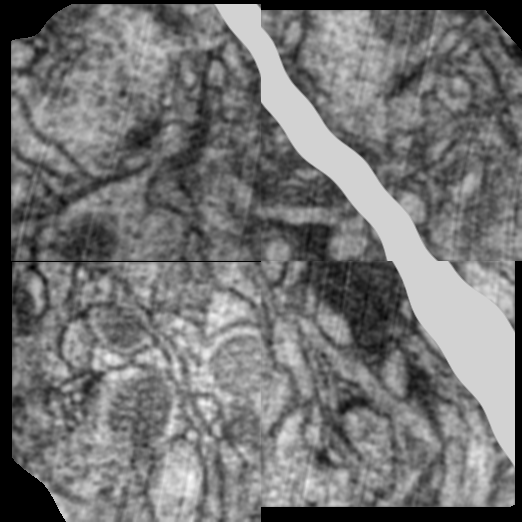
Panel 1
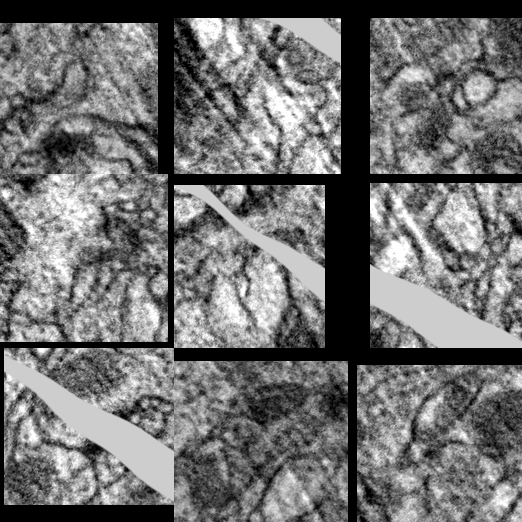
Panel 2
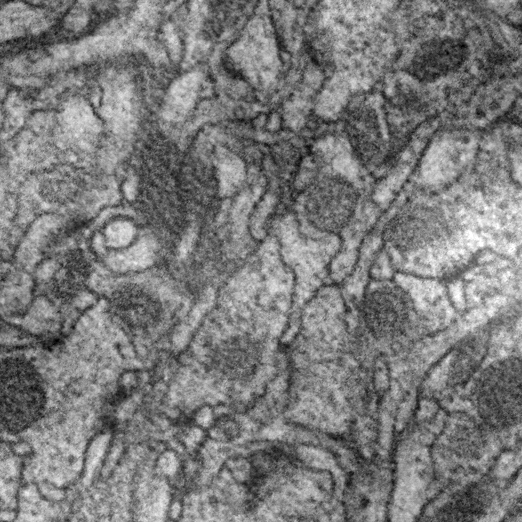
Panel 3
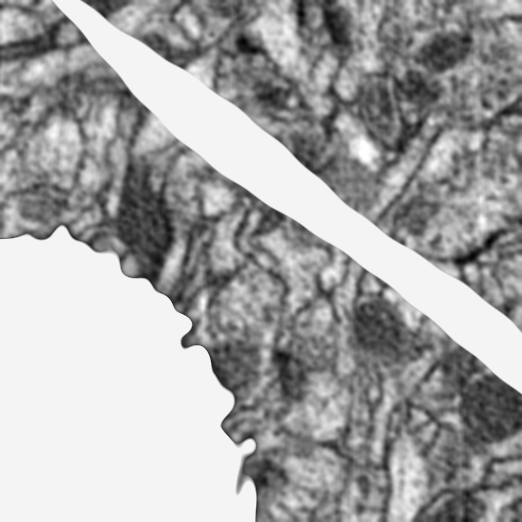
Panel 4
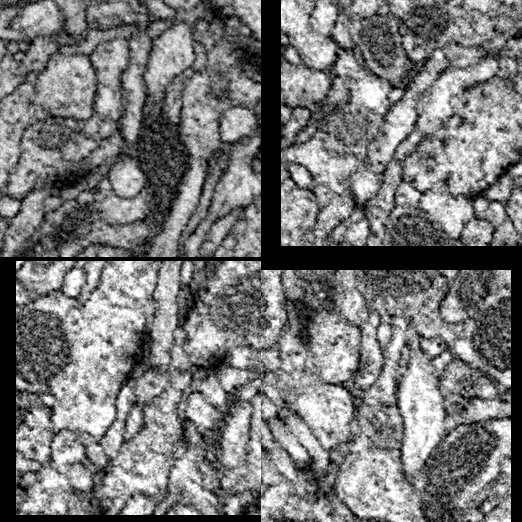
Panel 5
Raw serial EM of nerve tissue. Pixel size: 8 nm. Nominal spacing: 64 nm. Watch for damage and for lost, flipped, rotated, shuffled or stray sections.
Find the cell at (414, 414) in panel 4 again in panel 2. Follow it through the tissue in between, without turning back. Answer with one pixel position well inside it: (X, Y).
(419, 448)

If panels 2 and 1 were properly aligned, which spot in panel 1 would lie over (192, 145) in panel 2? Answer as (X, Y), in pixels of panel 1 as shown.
(276, 232)

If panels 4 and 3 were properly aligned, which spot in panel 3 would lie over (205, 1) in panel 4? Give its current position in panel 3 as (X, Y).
(187, 23)

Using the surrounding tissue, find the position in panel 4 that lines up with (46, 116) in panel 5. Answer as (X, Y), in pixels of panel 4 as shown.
(28, 185)

